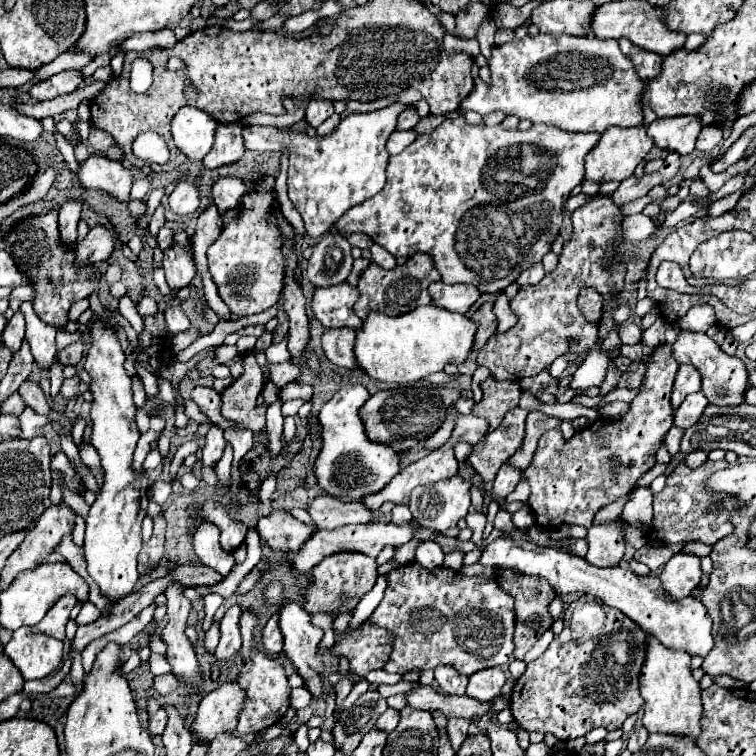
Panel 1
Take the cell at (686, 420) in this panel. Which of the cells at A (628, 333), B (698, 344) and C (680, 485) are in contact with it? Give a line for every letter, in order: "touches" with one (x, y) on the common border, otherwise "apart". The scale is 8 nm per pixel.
A: apart
B: touches (705, 396)
C: apart

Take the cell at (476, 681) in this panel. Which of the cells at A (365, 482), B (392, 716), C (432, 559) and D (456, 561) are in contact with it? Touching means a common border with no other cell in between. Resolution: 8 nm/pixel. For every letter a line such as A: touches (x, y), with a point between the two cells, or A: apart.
A: apart
B: apart
C: apart
D: apart

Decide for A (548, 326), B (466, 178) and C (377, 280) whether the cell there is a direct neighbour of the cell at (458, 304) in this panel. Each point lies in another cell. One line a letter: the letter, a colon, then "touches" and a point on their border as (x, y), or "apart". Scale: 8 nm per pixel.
A: apart
B: touches (462, 283)
C: touches (429, 292)

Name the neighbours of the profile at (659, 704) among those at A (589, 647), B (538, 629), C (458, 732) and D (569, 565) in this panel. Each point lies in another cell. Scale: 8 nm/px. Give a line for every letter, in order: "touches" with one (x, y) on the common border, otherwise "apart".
A: touches (640, 671)
B: apart
C: apart
D: touches (667, 646)

